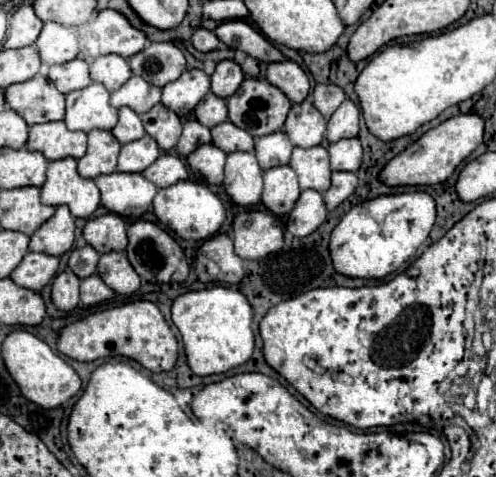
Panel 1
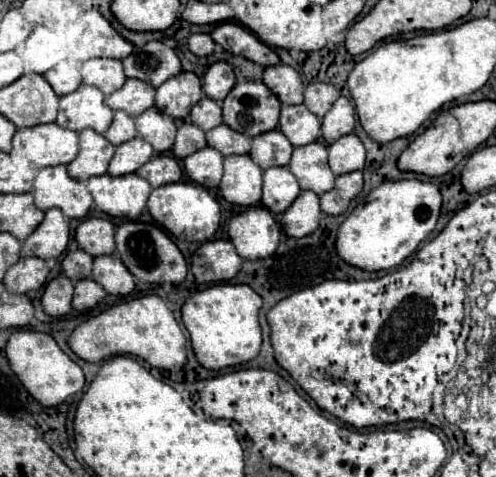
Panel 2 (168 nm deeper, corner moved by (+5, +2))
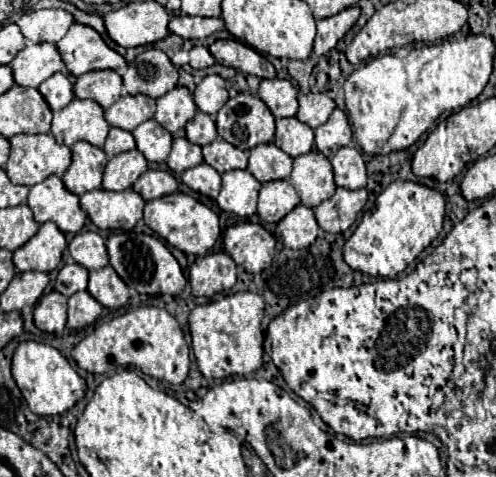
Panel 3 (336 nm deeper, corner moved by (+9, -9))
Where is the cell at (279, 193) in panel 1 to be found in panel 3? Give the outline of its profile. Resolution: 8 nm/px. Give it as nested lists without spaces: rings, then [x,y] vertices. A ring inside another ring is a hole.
[[[287,180],[265,182],[259,190],[259,206],[257,214],[263,222],[275,224],[285,214],[289,214],[299,204],[299,196],[295,188]]]

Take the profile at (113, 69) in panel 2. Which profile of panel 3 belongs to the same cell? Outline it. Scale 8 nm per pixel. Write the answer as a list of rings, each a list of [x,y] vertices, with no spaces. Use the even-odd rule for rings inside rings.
[[[93,70],[75,78],[73,94],[77,98],[91,98],[101,108],[109,108],[123,96],[123,80],[113,70]]]

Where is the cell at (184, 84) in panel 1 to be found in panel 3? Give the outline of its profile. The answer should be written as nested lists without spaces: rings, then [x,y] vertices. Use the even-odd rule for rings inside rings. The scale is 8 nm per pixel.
[[[173,88],[173,92],[167,92],[157,100],[157,110],[153,114],[153,120],[157,120],[167,132],[181,130],[195,114],[195,102],[191,94],[185,88]]]

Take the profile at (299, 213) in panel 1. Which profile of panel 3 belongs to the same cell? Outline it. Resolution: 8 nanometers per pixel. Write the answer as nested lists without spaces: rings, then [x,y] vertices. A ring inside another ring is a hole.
[[[299,204],[295,206],[283,220],[277,222],[277,232],[283,238],[283,244],[291,250],[303,250],[309,248],[317,240],[317,220],[313,216],[313,210]]]

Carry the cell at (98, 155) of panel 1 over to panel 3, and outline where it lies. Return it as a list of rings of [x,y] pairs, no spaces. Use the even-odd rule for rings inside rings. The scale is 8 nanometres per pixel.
[[[77,142],[71,146],[71,166],[63,174],[63,184],[75,196],[81,196],[89,190],[97,190],[101,186],[103,168],[107,158],[101,148],[95,148],[87,142]]]

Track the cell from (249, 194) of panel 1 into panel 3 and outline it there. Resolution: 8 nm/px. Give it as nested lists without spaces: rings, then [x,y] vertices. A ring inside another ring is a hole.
[[[231,170],[223,174],[223,188],[217,206],[237,216],[253,216],[257,210],[257,194],[261,184],[247,170]]]

